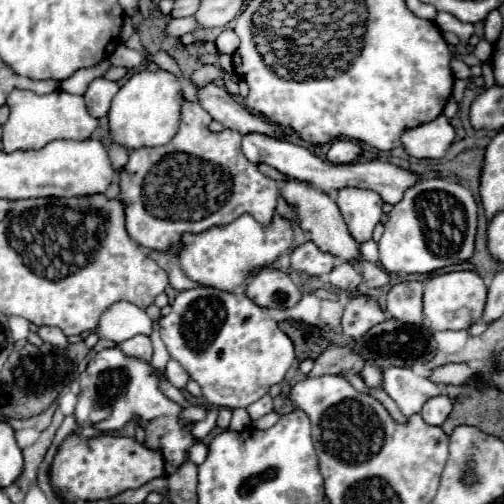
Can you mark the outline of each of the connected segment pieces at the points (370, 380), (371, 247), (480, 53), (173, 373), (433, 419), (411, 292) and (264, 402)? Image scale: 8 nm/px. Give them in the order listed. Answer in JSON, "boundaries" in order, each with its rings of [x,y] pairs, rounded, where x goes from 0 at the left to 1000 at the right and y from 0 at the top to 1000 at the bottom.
{"boundaries":[[[[738,714],[726,718],[726,726],[718,730],[718,750],[730,766],[738,770],[754,770],[758,766],[758,730],[746,726]]],[[[730,476],[722,484],[714,484],[714,500],[726,516],[734,520],[750,520],[750,484],[742,476]]],[[[954,77],[952,83],[940,93],[942,111],[956,123],[970,119],[978,103],[978,87],[966,79]]],[[[345,714],[333,718],[333,726],[329,726],[329,734],[325,734],[325,746],[329,746],[349,770],[365,770],[369,758],[377,754],[377,746],[365,738],[365,730],[361,730],[353,718],[345,718]]],[[[881,782],[873,786],[857,786],[857,794],[849,794],[837,810],[837,829],[857,841],[857,845],[873,845],[889,821],[897,817],[897,794]]],[[[794,560],[770,579],[766,619],[810,643],[837,643],[837,560]]],[[[532,782],[492,806],[492,821],[496,821],[496,829],[500,829],[504,837],[508,837],[512,829],[520,829],[524,821],[532,821],[532,817],[540,817],[540,790],[536,790]]]]}

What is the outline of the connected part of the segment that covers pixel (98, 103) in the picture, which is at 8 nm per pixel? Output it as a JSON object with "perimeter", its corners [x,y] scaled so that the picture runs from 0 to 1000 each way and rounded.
{"perimeter":[[[210,155],[183,159],[171,175],[171,187],[167,187],[171,214],[175,214],[179,230],[187,230],[187,234],[210,230],[218,218],[218,202],[234,179],[238,179],[238,171],[230,163],[210,159]]]}

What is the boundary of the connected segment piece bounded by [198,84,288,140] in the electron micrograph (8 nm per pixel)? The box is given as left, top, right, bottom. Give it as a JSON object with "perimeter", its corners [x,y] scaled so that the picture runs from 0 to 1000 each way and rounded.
{"perimeter":[[[417,167],[409,175],[393,179],[397,210],[433,238],[444,254],[468,258],[480,270],[492,262],[516,262],[524,270],[540,270],[548,278],[571,278],[563,262],[548,246],[536,246],[512,226],[500,226],[492,214],[484,214],[476,202],[468,202],[448,175],[437,175],[429,167]]]}

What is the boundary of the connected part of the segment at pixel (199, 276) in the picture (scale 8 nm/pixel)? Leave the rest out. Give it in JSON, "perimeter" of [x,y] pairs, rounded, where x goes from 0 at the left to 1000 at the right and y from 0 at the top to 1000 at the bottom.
{"perimeter":[[[484,425],[452,448],[421,452],[401,464],[369,464],[361,472],[361,496],[353,500],[353,520],[361,524],[369,548],[401,567],[425,567],[437,575],[460,575],[476,567],[492,540],[540,524],[556,504],[579,500],[583,460],[591,448],[575,444],[560,429],[544,429],[536,448],[516,448],[500,429]]]}

